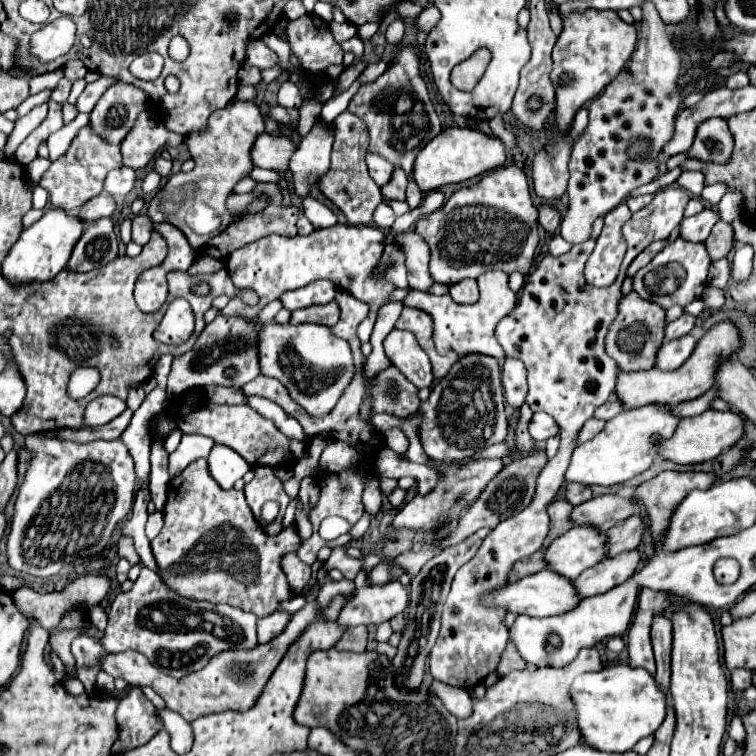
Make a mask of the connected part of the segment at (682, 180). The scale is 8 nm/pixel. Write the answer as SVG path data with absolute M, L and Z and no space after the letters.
M683 171L677 179L677 185L683 187L685 191L689 191L691 195L699 197L701 189L703 189L703 173L699 171Z

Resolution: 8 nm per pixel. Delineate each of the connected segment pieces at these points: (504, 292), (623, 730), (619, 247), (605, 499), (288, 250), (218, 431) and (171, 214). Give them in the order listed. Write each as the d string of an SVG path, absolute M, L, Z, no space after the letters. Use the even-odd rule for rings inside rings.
M487 271L483 273L477 283L481 289L481 297L477 303L462 305L453 301L449 293L434 295L423 291L411 291L405 297L407 307L421 309L431 315L433 319L433 341L437 351L455 351L459 357L477 353L477 355L491 355L495 359L503 359L503 347L495 339L497 323L509 315L517 305L517 295L507 285L509 275L503 271Z
M613 665L597 673L579 675L571 685L571 701L575 705L575 723L579 725L579 733L583 735L579 743L607 753L631 751L639 739L653 735L657 727L663 723L665 707L667 707L665 693L657 687L655 679L645 669L633 669L629 665Z
M627 203L617 205L613 211L605 215L605 227L597 237L595 251L585 267L585 279L589 285L607 287L615 281L627 247L621 235L621 227L627 223L629 217L631 217L631 211Z
M613 493L593 497L571 511L571 521L575 525L591 525L601 535L607 533L613 525L621 523L629 515L637 513L637 503L631 497L617 497Z
M333 225L327 229L317 229L307 236L281 237L281 235L267 235L259 241L253 241L249 245L243 245L235 249L227 261L227 273L231 281L235 279L237 287L251 287L261 297L257 307L247 307L239 299L231 299L225 309L221 309L221 315L233 315L243 319L253 319L267 303L283 295L285 291L293 291L299 287L305 287L313 281L327 279L331 281L339 291L345 291L353 295L359 301L365 301L371 305L369 315L359 323L359 339L361 343L367 343L373 325L377 319L379 309L389 301L389 295L395 291L395 285L391 281L383 281L375 273L377 263L381 259L381 253L385 249L383 243L383 231L377 227L353 227L353 225Z
M203 403L195 413L189 413L187 417L179 419L179 429L183 433L199 433L205 437L211 437L215 443L221 445L231 445L239 455L245 457L249 465L269 465L275 467L287 453L289 449L289 437L285 437L271 419L261 417L257 411L253 411L249 405L217 405L217 403ZM183 425L183 427L181 427Z
M233 99L231 105L211 113L211 117L207 121L207 129L203 129L203 133L189 133L185 137L185 143L187 143L189 151L193 151L193 159L197 163L195 169L189 173L171 175L167 179L167 183L153 195L153 199L147 203L147 215L151 217L151 221L155 221L155 223L165 221L165 223L175 225L177 229L181 229L185 233L191 247L195 247L195 249L205 245L209 241L209 235L193 233L185 223L185 213L191 205L195 205L197 201L203 201L209 207L213 207L219 215L223 215L223 211L227 209L225 199L231 193L233 185L239 179L243 179L249 169L253 169L251 147L255 143L255 137L265 131L263 123L265 121L263 121L259 107L251 101Z

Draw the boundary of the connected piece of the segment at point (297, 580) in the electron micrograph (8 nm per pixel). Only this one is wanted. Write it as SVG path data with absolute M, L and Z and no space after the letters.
M287 553L287 557L283 557L283 573L287 575L287 583L291 585L291 589L295 589L295 593L299 595L311 577L311 567L303 565L297 553Z

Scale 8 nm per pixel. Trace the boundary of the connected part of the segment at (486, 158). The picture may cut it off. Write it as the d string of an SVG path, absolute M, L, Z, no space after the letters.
M449 127L441 131L433 141L429 141L421 149L421 153L417 153L413 165L413 181L423 193L427 193L451 183L463 183L485 171L497 169L503 163L505 163L505 147L499 139L487 137L485 133L469 127Z

